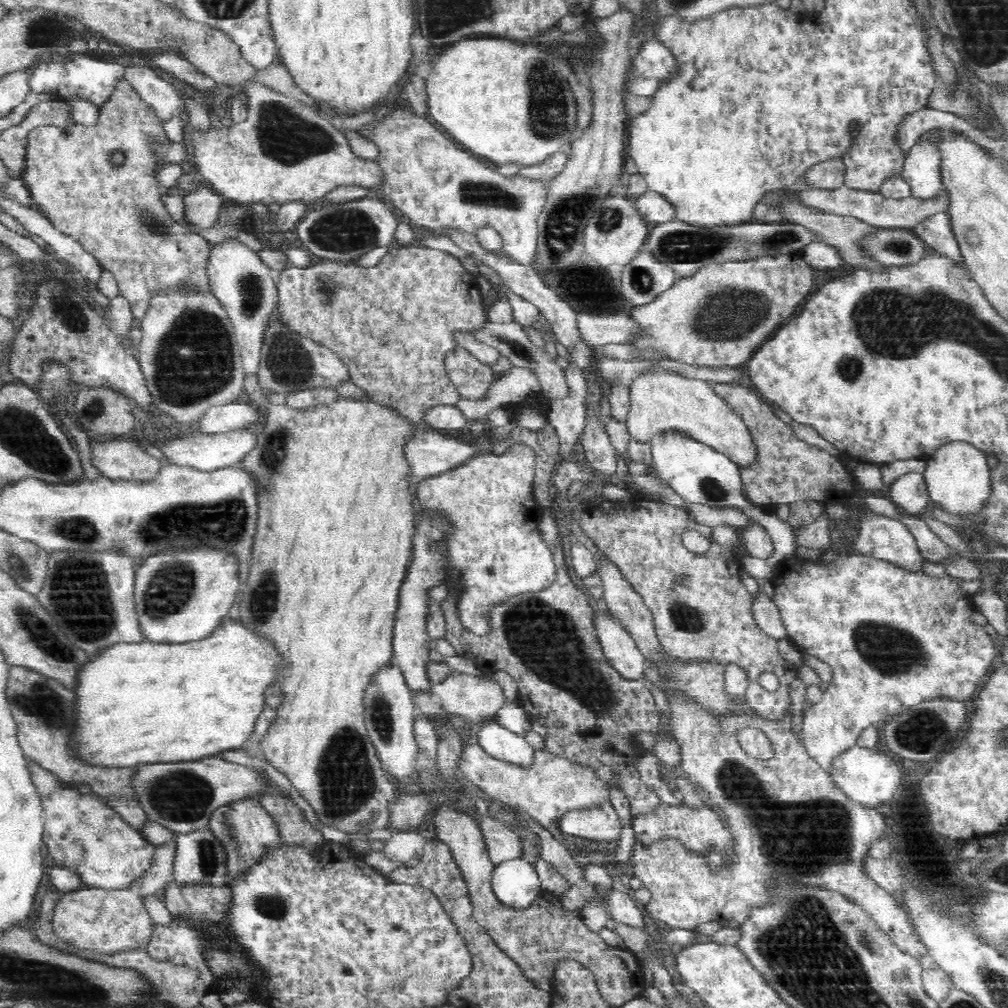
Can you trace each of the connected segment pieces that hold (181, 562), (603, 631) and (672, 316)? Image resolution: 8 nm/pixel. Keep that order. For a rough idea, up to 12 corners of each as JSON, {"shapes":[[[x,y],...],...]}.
{"shapes":[[[168,548],[135,573],[153,643],[209,639],[244,587],[238,554]],[[596,613],[596,634],[612,669],[626,681],[650,666],[612,616]],[[804,252],[706,265],[636,347],[743,367],[806,306]]]}

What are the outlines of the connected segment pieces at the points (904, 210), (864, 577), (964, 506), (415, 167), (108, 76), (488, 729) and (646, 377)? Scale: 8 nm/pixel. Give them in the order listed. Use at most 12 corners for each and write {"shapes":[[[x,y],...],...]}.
{"shapes":[[[945,185],[930,198],[804,189],[812,208],[874,227],[910,230],[948,211]],[[838,539],[769,580],[832,678],[822,769],[864,728],[970,699],[996,656],[952,576]],[[963,440],[926,458],[929,500],[953,514],[990,496],[987,453]],[[400,109],[373,134],[381,197],[412,224],[535,264],[546,185]],[[86,55],[30,70],[33,93],[104,104],[124,66]],[[496,722],[484,725],[479,745],[492,758],[534,770],[535,750]],[[650,360],[628,384],[631,439],[673,432],[752,464],[709,383]]]}

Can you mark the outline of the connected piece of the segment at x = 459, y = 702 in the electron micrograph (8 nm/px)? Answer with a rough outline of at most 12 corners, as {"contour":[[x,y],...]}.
{"contour":[[452,672],[428,690],[459,724],[494,717],[498,684]]}

